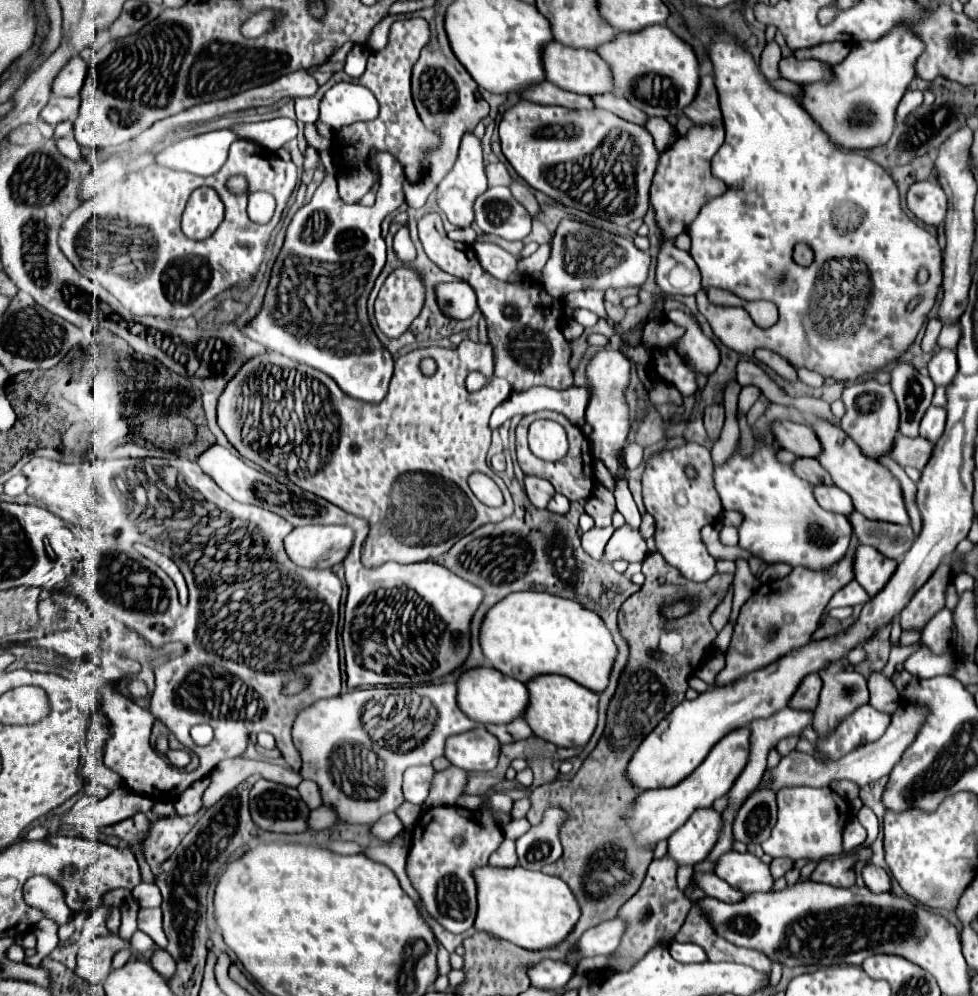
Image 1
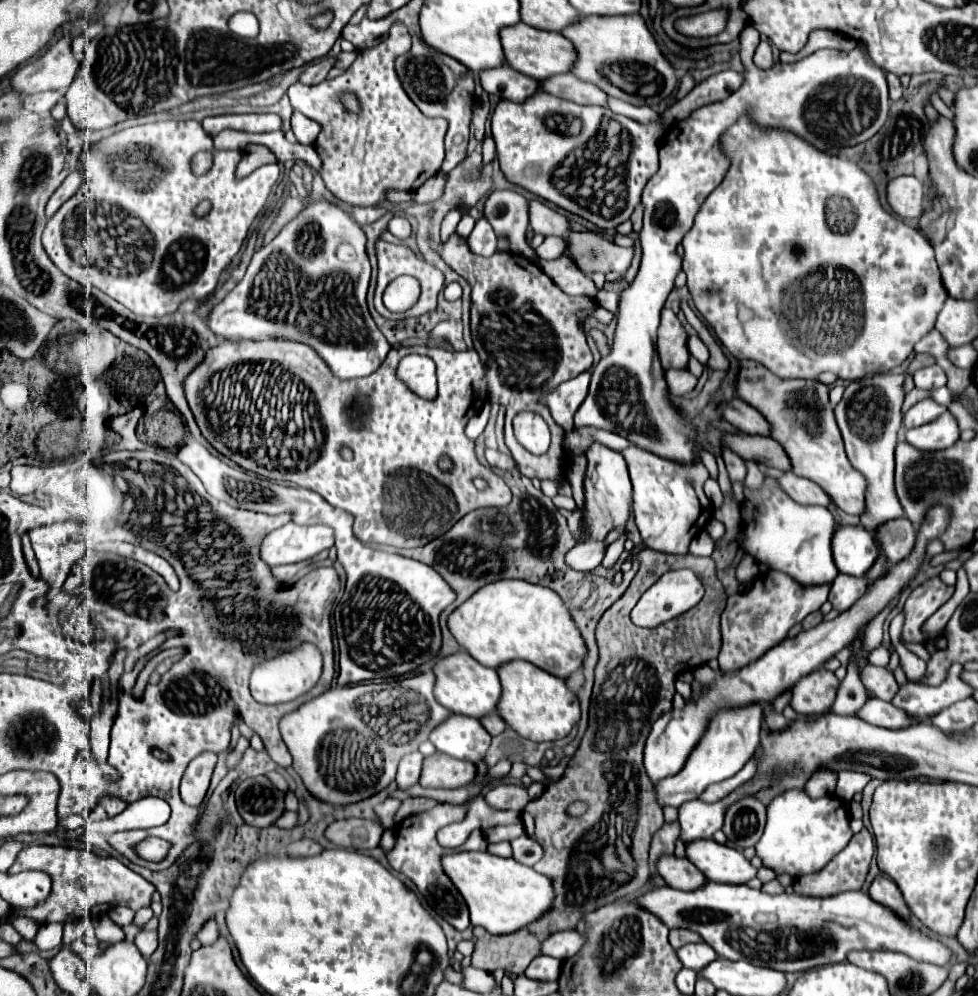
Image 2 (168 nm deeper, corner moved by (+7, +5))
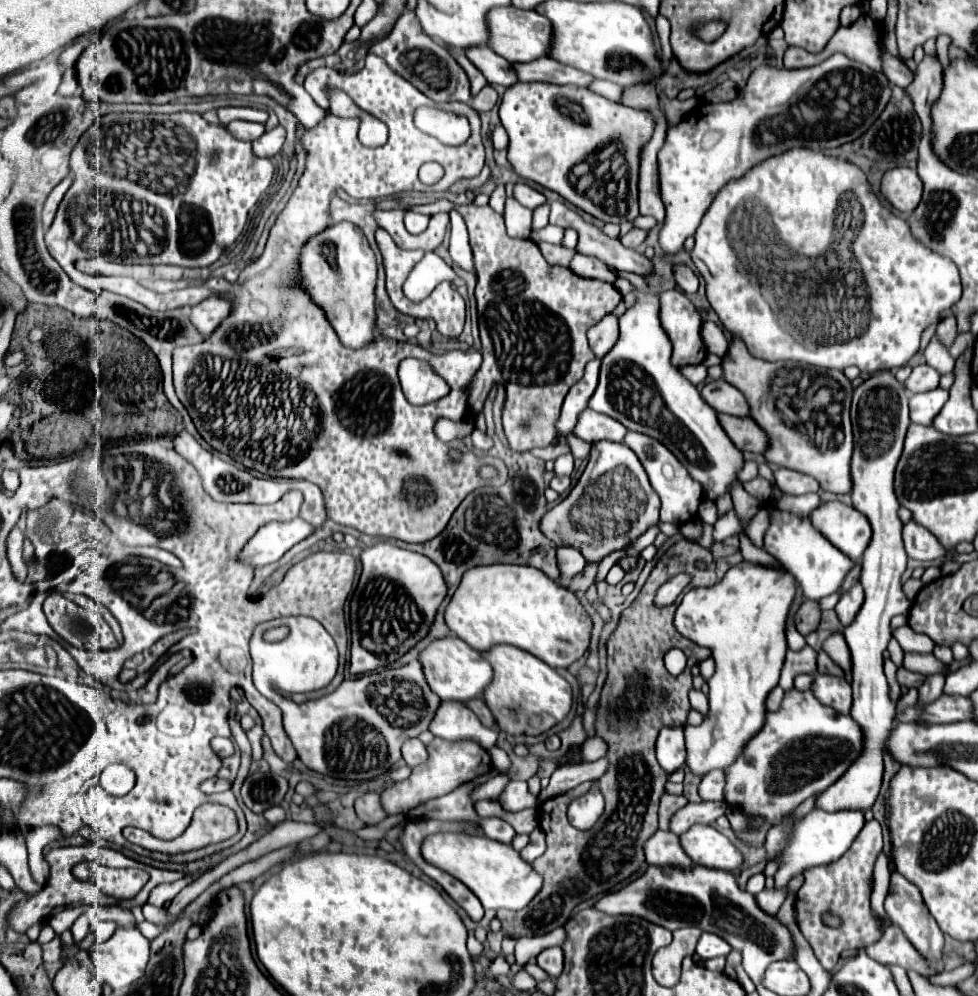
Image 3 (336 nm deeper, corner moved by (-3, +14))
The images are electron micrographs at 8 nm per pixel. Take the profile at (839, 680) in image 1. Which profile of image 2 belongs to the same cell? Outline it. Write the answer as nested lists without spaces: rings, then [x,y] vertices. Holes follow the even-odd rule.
[[[816,771],[816,775],[812,775],[812,779],[806,783],[808,795],[820,799],[820,795],[834,795],[836,789],[836,775],[832,771]]]

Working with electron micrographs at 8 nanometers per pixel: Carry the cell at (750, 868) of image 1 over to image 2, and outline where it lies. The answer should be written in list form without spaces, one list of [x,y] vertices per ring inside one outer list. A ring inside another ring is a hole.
[[[696,839],[696,843],[688,843],[686,859],[690,859],[708,881],[740,885],[756,877],[756,869],[740,851],[712,839]]]

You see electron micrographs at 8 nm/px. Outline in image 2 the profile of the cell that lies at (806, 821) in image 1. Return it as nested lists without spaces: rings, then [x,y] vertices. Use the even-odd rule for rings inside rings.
[[[786,791],[768,805],[768,823],[756,845],[756,855],[762,859],[762,865],[776,875],[788,873],[792,877],[802,877],[820,871],[848,845],[850,839],[850,817],[842,799],[834,795],[810,799],[804,791]]]

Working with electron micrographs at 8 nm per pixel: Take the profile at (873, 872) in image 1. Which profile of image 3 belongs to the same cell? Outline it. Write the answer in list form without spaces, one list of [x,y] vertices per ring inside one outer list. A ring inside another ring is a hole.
[[[892,872],[890,890],[888,890],[884,908],[886,908],[888,920],[890,920],[892,924],[896,924],[896,926],[902,928],[902,932],[904,932],[906,938],[916,946],[916,950],[918,950],[920,954],[924,954],[924,958],[930,958],[930,962],[938,962],[938,966],[942,966],[944,934],[942,934],[942,930],[938,928],[938,924],[934,922],[934,918],[932,918],[932,914],[928,912],[926,904],[922,902],[920,890],[918,890],[912,882],[908,882],[902,874],[898,874],[898,872]]]

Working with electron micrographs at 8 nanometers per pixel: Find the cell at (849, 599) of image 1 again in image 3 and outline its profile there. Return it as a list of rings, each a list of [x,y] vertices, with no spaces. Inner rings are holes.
[[[856,580],[850,590],[844,590],[840,594],[840,600],[836,604],[836,614],[844,626],[848,626],[854,620],[858,606],[862,606],[862,598],[864,598],[864,588],[860,580]]]

